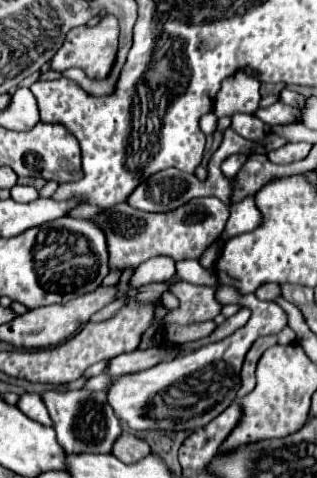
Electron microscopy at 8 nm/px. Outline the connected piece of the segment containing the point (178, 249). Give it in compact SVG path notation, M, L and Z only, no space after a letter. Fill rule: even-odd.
M193 198L185 206L171 212L143 212L121 202L113 208L101 210L93 222L105 232L109 250L109 268L127 270L137 268L141 262L155 256L169 256L175 262L187 258L201 258L203 250L211 246L225 230L229 218L229 208L219 202L219 198Z

